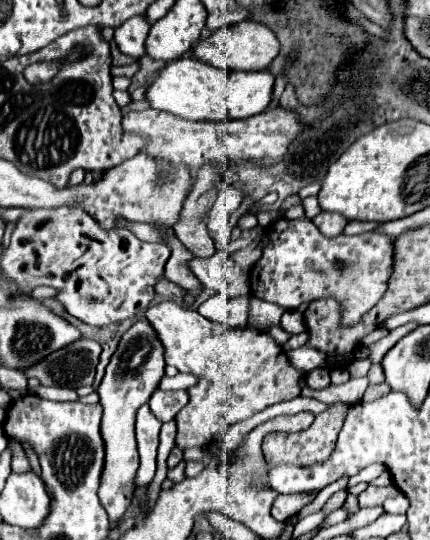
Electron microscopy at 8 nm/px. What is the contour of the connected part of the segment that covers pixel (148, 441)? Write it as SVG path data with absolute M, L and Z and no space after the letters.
M148 404L140 406L136 414L136 442L140 452L140 468L134 478L136 488L148 486L156 474L156 450L158 450L160 426L162 422L150 412Z

